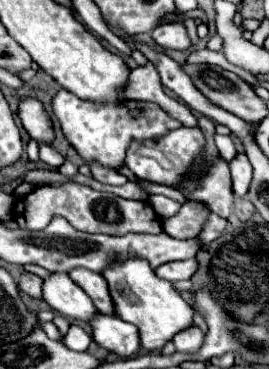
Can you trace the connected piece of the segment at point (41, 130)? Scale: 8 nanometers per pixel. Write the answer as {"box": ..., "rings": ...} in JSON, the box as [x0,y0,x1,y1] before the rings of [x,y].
{"box":[19,98,55,144],"rings":[[[23,98],[19,102],[19,118],[27,134],[37,142],[51,144],[55,140],[55,130],[51,118],[35,98]]]}

